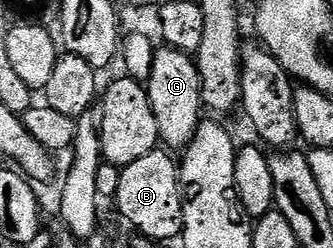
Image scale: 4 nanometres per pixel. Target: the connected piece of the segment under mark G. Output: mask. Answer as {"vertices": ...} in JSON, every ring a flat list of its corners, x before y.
{"vertices":[[165,44,159,45,152,60,152,76,144,85,148,100,152,104,152,116,156,116,156,128,161,145,171,151,185,151,199,122,204,118,202,81,197,61,176,48]]}

